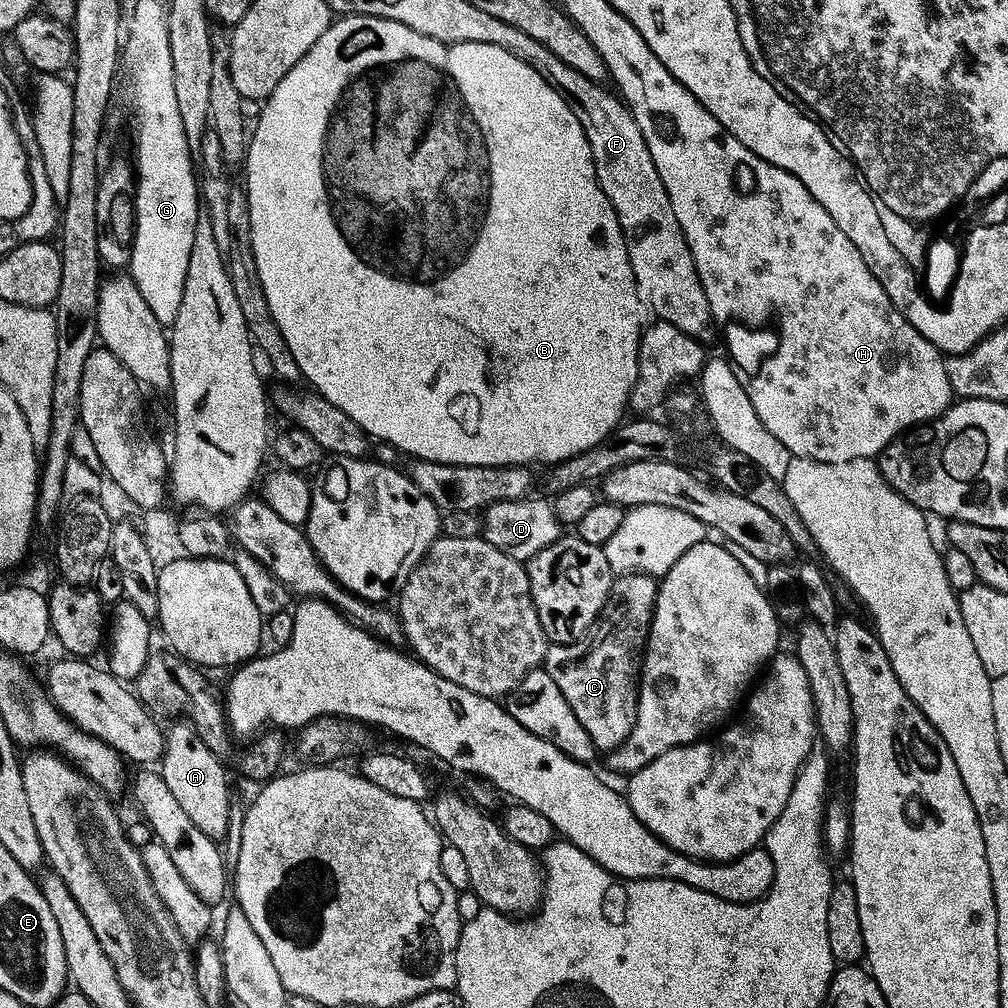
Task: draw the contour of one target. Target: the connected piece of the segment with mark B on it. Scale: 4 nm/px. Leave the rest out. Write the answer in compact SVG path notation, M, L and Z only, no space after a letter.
M344 14L344 15L341 15L341 16L340 16L340 17L339 17L339 18L336 18L336 19L333 19L333 20L332 20L332 21L331 21L331 24L330 24L330 25L329 25L329 27L328 27L328 28L327 28L327 29L326 29L326 31L325 31L325 33L324 33L324 34L322 34L322 36L321 36L321 37L320 37L320 38L318 38L318 40L317 40L317 42L316 42L316 43L315 43L315 44L314 44L314 46L310 46L310 48L309 48L309 52L308 52L308 53L307 53L307 54L306 54L306 55L305 55L305 56L304 56L304 57L302 57L302 59L301 59L301 60L300 60L300 61L298 61L298 63L297 63L297 64L296 64L296 65L294 65L294 67L293 67L293 68L292 68L292 69L290 69L290 71L289 71L289 72L288 72L288 73L286 73L286 75L285 75L285 77L284 77L284 78L282 78L282 80L281 80L281 81L280 81L280 82L278 82L278 86L277 86L277 88L276 88L276 89L274 89L274 90L273 90L273 92L272 92L272 93L270 93L270 95L269 95L269 96L268 96L268 97L267 97L267 99L265 99L265 100L264 100L264 101L263 101L263 104L262 104L262 105L263 105L263 108L262 108L262 110L261 110L261 114L260 114L260 116L259 116L259 117L257 117L257 119L256 119L256 120L255 120L255 121L254 121L254 127L256 127L256 129L255 129L255 128L254 128L254 127L253 127L253 128L252 128L252 129L251 129L251 132L250 132L250 139L249 139L249 142L248 142L248 150L247 150L247 153L246 153L246 169L247 169L247 168L248 168L248 184L247 184L247 183L246 183L246 191L247 191L247 194L248 194L248 198L249 198L249 210L250 210L250 238L251 238L251 239L252 239L252 244L253 244L253 258L254 258L254 262L255 262L255 263L256 263L256 266L257 266L257 276L258 276L258 278L259 278L259 279L260 279L260 284L261 284L261 288L262 288L262 290L263 290L263 291L264 291L264 292L265 292L265 296L266 296L266 302L268 302L268 303L269 303L269 310L270 310L270 314L271 314L271 315L272 315L272 316L273 316L273 320L274 320L274 322L275 322L275 323L276 323L276 324L277 324L277 326L278 326L278 330L280 330L280 331L281 331L281 334L282 334L282 338L284 338L284 339L285 339L285 342L286 342L286 346L287 346L287 347L288 347L288 348L289 348L289 352L290 352L290 354L292 354L292 355L293 355L293 356L294 356L294 360L295 360L295 362L296 362L296 363L297 363L297 364L298 364L298 366L299 366L299 367L300 367L300 368L301 368L301 374L302 374L302 376L303 376L303 379L304 379L304 380L305 380L305 381L307 381L307 383L308 383L308 382L310 382L310 383L312 383L312 384L313 384L313 385L312 385L312 384L309 384L309 385L311 385L311 387L312 387L312 388L313 388L313 389L315 389L315 391L316 391L316 392L317 392L317 393L319 393L319 395L321 395L321 396L324 396L324 397L326 397L326 398L327 398L327 400L328 400L328 401L330 401L330 402L331 402L331 404L333 404L333 405L334 405L334 406L338 406L338 410L342 410L342 411L343 411L343 412L344 412L344 413L345 413L345 414L346 414L346 415L347 415L347 416L349 416L349 417L350 417L350 419L351 419L351 420L352 420L352 421L354 421L354 423L355 423L355 424L357 424L357 426L359 426L359 427L360 427L360 429L361 429L361 430L363 430L363 432L364 432L364 433L365 433L365 434L367 434L367 435L368 435L368 436L369 436L369 437L372 437L372 438L375 438L375 436L377 436L377 438L378 438L378 439L380 439L380 440L385 440L385 442L386 442L386 443L388 443L388 444L393 444L393 446L394 446L394 447L396 447L396 448L401 448L401 450L402 450L402 451L404 451L404 452L409 452L409 454L410 454L410 455L409 455L409 457L412 457L412 458L415 458L415 459L418 459L418 460L429 460L429 461L430 461L430 462L438 462L438 463L439 463L439 464L465 464L465 465L466 465L466 466L498 466L498 467L499 467L499 468L501 468L501 467L502 467L502 466L506 466L506 465L507 465L507 464L522 464L522 465L525 465L525 466L537 466L537 465L536 465L536 464L546 464L546 465L545 465L545 466L553 466L553 465L556 465L556 464L559 464L559 463L560 463L560 462L561 462L561 461L564 461L564 460L568 460L568 459L570 459L570 458L572 458L572 457L576 457L576 456L578 456L578 455L582 455L582 454L583 454L583 452L584 452L584 451L588 451L588 450L590 450L590 449L591 449L591 448L592 448L592 447L594 447L594 446L598 446L598 444L599 444L599 443L601 443L601 442L602 442L602 441L603 441L603 440L607 440L607 439L608 439L608 437L610 437L610 436L611 436L611 435L612 435L612 433L613 433L613 432L614 432L614 431L616 431L616 429L617 429L617 428L619 428L619 426L620 426L620 425L621 425L621 423L622 423L622 421L623 421L623 420L624 420L624 419L625 419L625 416L626 416L626 415L624 415L624 408L625 408L625 412L626 412L626 409L627 409L627 408L628 408L628 407L629 407L629 404L630 404L630 401L631 401L631 398L632 398L632 387L633 387L633 386L634 386L634 382L635 382L635 381L636 381L636 375L637 375L637 374L638 374L638 366L639 366L639 365L640 365L640 363L639 363L639 362L638 362L638 350L639 350L639 349L640 349L640 333L641 333L641 331L642 331L642 323L641 323L641 324L640 324L640 307L641 307L641 308L642 308L642 301L641 301L641 299L640 299L640 294L639 294L639 292L637 292L637 291L636 291L636 279L635 279L635 278L634 278L634 270L633 270L633 269L632 269L632 267L631 267L631 266L630 266L630 254L629 254L629 253L628 253L628 247L627 247L627 246L626 246L626 242L625 242L625 241L624 241L624 231L623 231L623 230L622 230L622 229L621 229L621 228L620 228L620 223L619 223L619 222L618 222L618 214L617 214L617 213L616 213L616 211L615 211L615 210L614 210L614 206L613 206L613 205L612 205L612 203L611 203L611 202L610 202L610 198L606 198L606 194L605 194L605 193L604 193L604 191L603 191L603 190L602 190L602 186L601 186L601 185L600 185L600 183L599 183L599 182L598 182L598 178L597 178L597 177L596 177L596 167L595 167L595 166L594 166L594 162L593 162L593 161L592 161L592 151L591 151L591 150L590 150L590 142L589 142L589 141L588 141L588 139L587 139L587 138L586 138L586 134L585 134L585 133L584 133L584 131L583 131L583 130L582 130L582 126L581 126L581 125L580 125L580 123L579 123L579 122L578 122L578 118L574 118L574 114L573 114L573 113L572 113L572 111L571 111L571 110L570 110L570 106L566 106L566 102L562 102L562 98L561 98L561 97L560 97L560 95L558 95L558 93L556 93L556 92L555 92L555 90L554 90L554 89L553 89L553 88L552 88L552 87L551 87L551 86L549 86L549 85L548 85L548 84L547 84L547 83L546 83L546 82L545 82L545 80L544 80L544 79L542 79L542 77L540 77L540 76L539 76L539 74L538 74L538 73L536 73L536 71L534 71L534 69L533 69L533 68L531 68L531 66L529 66L529 65L528 65L528 64L527 64L527 63L526 63L526 62L522 62L522 61L521 61L521 60L519 60L519 59L518 59L518 58L514 58L514 54L510 54L510 53L509 53L509 52L507 52L507 51L506 51L506 50L502 50L502 49L501 49L501 48L499 48L499 47L498 47L498 46L490 46L490 45L489 45L489 44L483 44L483 43L482 43L482 42L470 42L470 43L469 43L469 44L443 44L443 43L442 43L442 42L438 42L438 41L437 41L437 40L435 40L435 39L434 39L434 38L426 38L426 34L418 34L418 30L414 30L414 29L413 29L413 28L411 28L411 27L410 27L410 26L402 26L402 22L394 22L394 21L393 21L393 20L387 20L387 19L386 19L386 18L374 18L374 17L373 17L373 16L350 16L350 15L347 15L347 14Z

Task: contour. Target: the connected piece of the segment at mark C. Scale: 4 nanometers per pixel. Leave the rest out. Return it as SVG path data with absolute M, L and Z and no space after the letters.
M643 572L617 575L612 581L612 593L604 604L604 611L600 613L594 631L587 637L588 649L581 656L574 657L569 664L564 664L565 645L549 643L544 655L544 671L550 674L550 678L554 678L558 690L562 690L562 698L570 702L570 710L574 710L576 721L583 726L586 734L590 734L592 745L604 754L619 748L636 721L638 681L644 648L648 644L648 631L652 625L652 607L656 605L657 587L657 577L645 576Z

